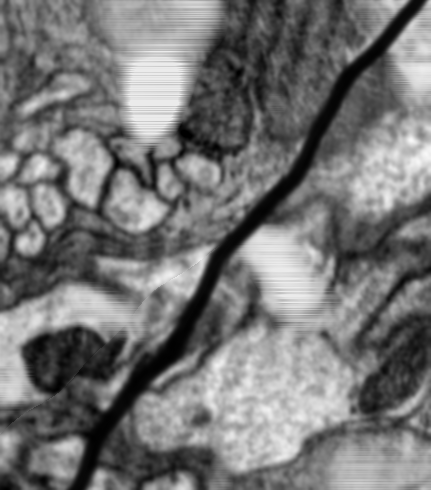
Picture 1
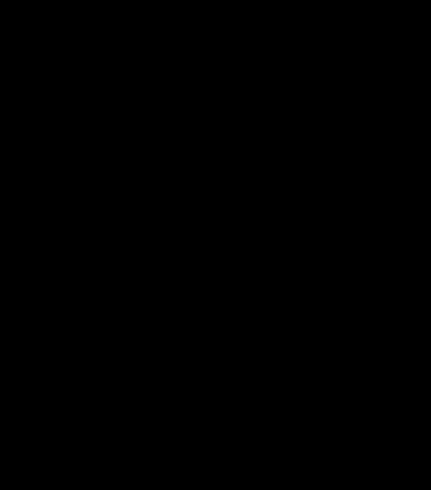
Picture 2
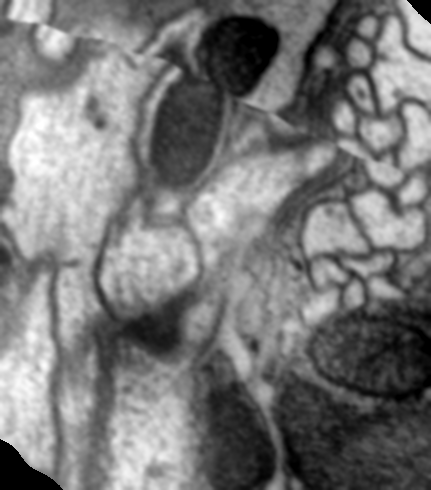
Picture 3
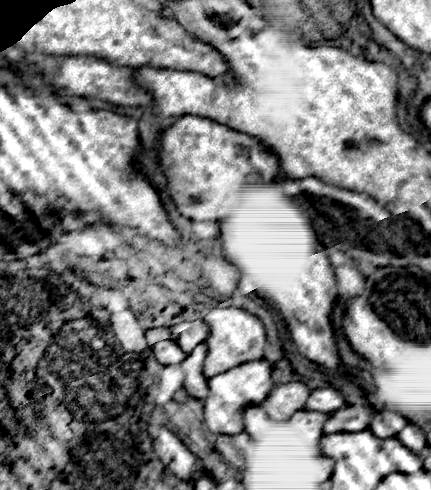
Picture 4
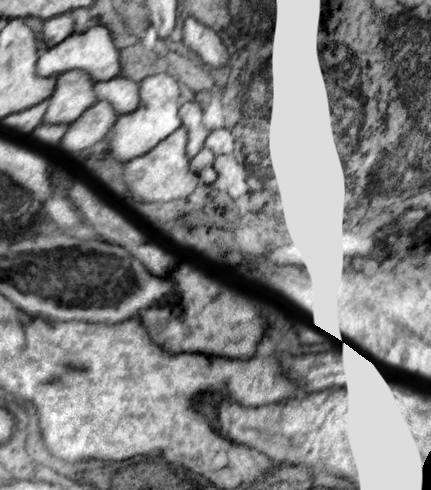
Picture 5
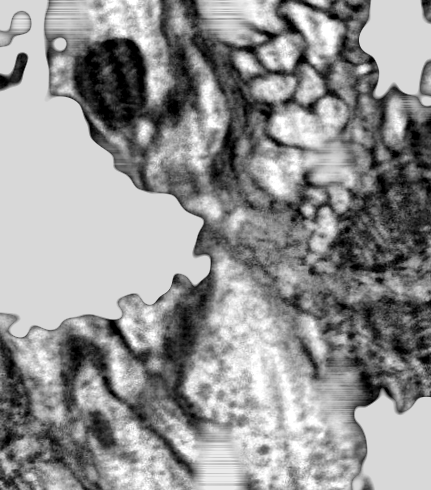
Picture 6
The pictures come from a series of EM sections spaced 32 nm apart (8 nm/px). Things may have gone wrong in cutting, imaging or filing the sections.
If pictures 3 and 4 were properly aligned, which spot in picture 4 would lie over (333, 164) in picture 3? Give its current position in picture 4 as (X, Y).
(302, 353)

